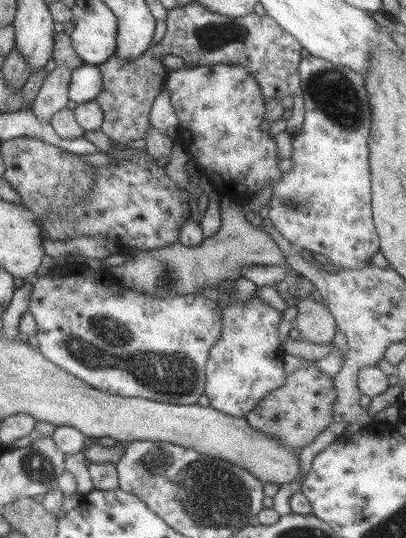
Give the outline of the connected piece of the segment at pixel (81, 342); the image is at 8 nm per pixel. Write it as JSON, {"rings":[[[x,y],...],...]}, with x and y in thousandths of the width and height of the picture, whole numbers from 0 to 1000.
{"rings":[[[190,481],[163,485],[150,493],[133,489],[118,507],[84,519],[69,576],[89,599],[84,623],[94,636],[91,651],[121,669],[121,673],[135,677],[135,680],[145,680],[145,684],[153,684],[160,691],[202,706],[214,717],[236,721],[249,729],[303,738],[337,736],[342,740],[362,740],[362,743],[382,743],[382,747],[411,751],[480,751],[490,734],[502,732],[502,684],[510,673],[515,647],[534,634],[539,619],[547,617],[544,604],[549,604],[549,599],[544,599],[544,587],[539,587],[539,565],[527,558],[500,552],[493,545],[411,548],[406,552],[377,552],[352,546],[328,537],[300,533],[261,500],[251,496],[236,498],[236,491],[232,496],[224,496],[224,491],[224,481],[222,485],[217,483],[214,489]]]}

